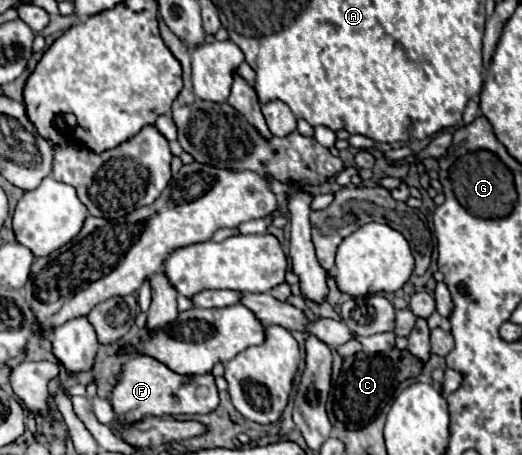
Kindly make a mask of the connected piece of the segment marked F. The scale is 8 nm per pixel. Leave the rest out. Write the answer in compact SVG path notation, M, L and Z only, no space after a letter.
M137 353L133 359L129 359L123 365L121 377L113 389L113 409L119 415L119 421L123 423L135 423L147 415L163 417L163 415L205 415L215 411L219 405L219 395L215 387L215 377L211 373L197 375L197 377L185 377L179 373L173 373L167 365L161 365L161 361L153 361L153 357L145 353Z

